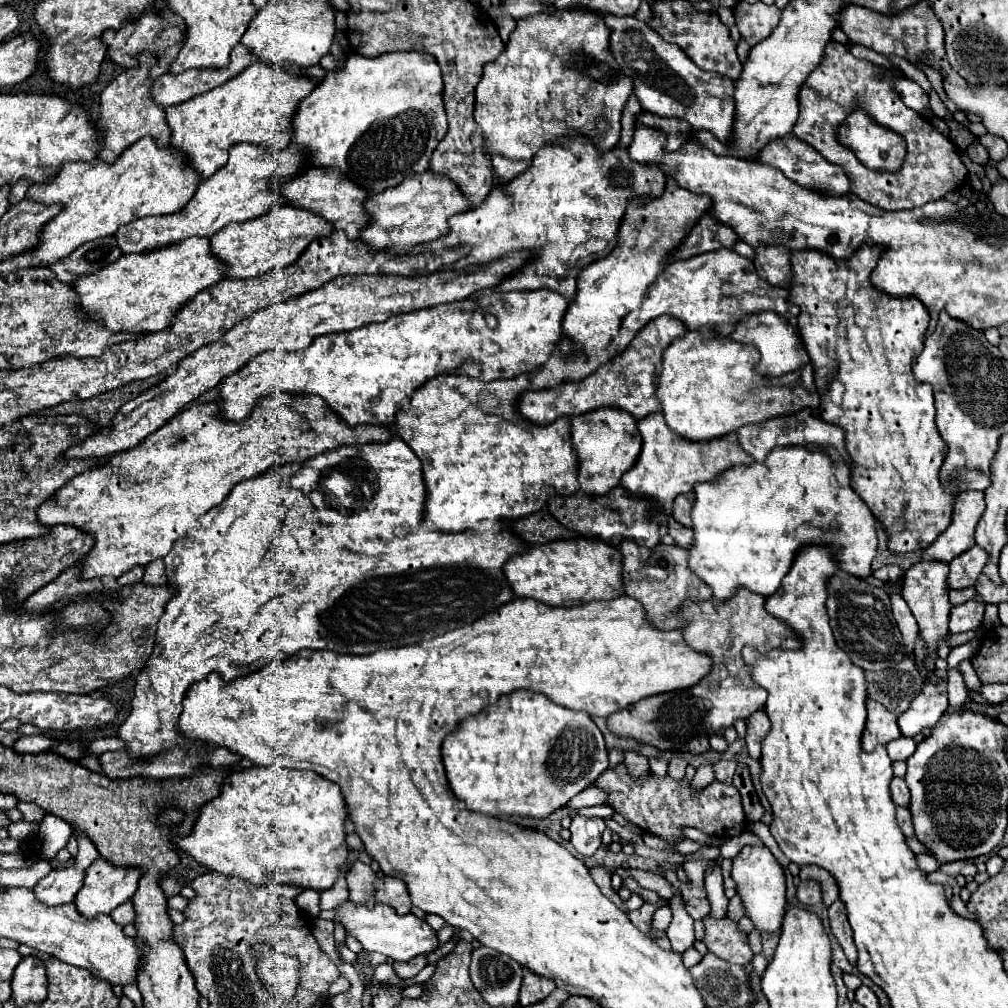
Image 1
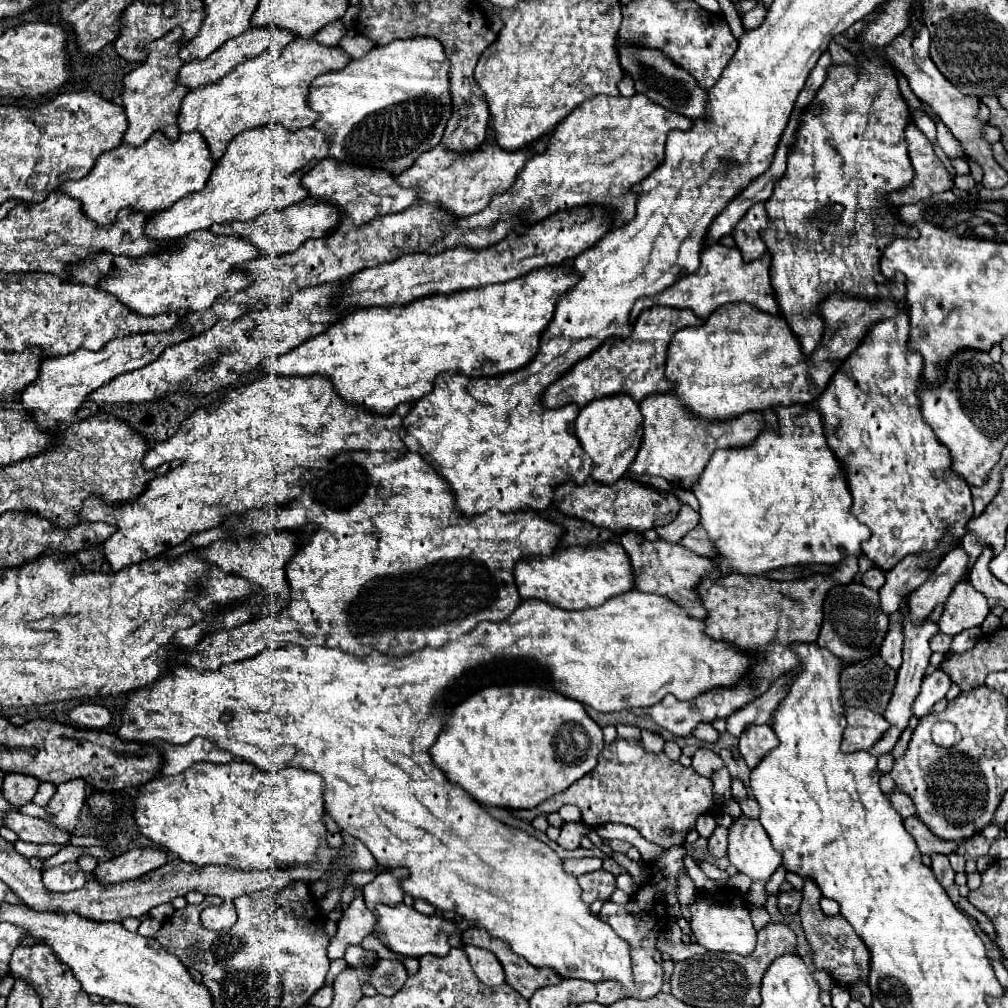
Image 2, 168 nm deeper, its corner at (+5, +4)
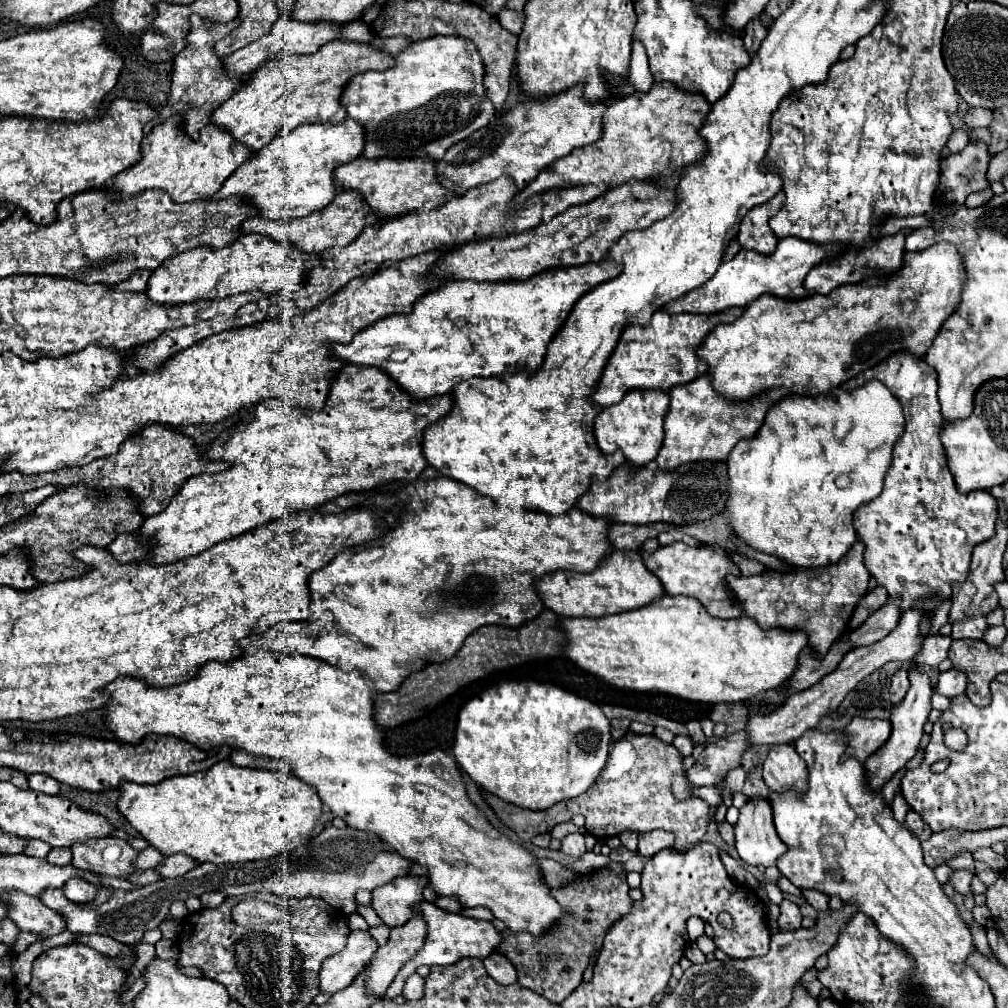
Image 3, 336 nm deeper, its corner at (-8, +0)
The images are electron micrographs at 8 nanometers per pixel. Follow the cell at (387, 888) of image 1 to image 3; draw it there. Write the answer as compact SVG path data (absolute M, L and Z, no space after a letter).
M396 877L372 891L372 907L388 927L404 925L414 917L410 907L422 901L422 889L426 885L426 877Z

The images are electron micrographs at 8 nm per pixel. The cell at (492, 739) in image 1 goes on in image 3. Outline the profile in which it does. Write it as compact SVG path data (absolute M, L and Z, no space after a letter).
M506 681L462 707L452 753L484 791L538 811L590 789L606 765L610 741L610 721L596 703L550 683Z

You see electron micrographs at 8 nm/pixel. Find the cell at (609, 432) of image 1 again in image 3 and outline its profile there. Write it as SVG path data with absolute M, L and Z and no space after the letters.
M630 391L630 395L624 395L624 399L614 407L604 407L594 421L594 437L600 451L606 455L622 451L634 467L650 463L662 445L662 421L668 401L668 393L664 391Z

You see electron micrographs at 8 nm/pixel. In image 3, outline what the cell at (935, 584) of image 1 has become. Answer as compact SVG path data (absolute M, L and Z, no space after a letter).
M912 661L912 667L908 669L908 675L910 675L910 689L908 689L906 697L902 699L902 703L892 707L892 717L890 717L892 735L890 735L890 739L874 755L870 755L864 763L868 779L870 779L870 787L876 787L876 789L880 789L898 769L902 769L914 757L914 753L918 749L918 743L924 735L922 727L928 721L928 715L932 711L930 699L932 699L934 687L932 687L926 671L916 661Z

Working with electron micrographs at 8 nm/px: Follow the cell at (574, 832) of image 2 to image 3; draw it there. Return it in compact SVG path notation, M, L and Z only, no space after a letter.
M572 833L572 835L566 835L562 839L562 853L566 855L572 855L572 857L580 857L586 853L586 847L584 847L584 835L582 833Z

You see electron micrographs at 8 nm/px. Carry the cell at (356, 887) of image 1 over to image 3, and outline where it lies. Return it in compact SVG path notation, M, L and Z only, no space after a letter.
M352 931L348 937L348 943L344 951L328 957L322 963L320 971L320 989L322 993L336 993L362 973L366 963L370 961L370 955L378 949L378 941L372 937L372 933L366 931Z

